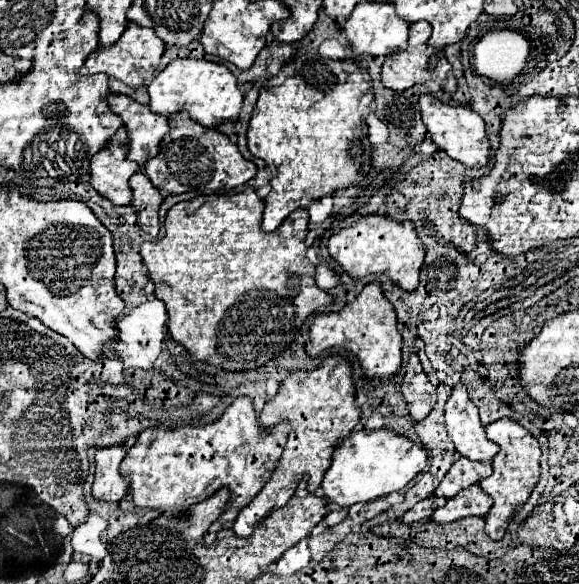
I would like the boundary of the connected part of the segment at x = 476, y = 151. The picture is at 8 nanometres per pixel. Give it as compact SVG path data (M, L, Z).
M421 95L419 107L421 107L421 119L423 119L431 139L437 143L439 149L443 149L451 159L463 163L465 167L479 169L479 167L487 165L491 145L489 145L489 139L485 135L485 123L475 111L471 111L469 107L445 105L431 95Z

